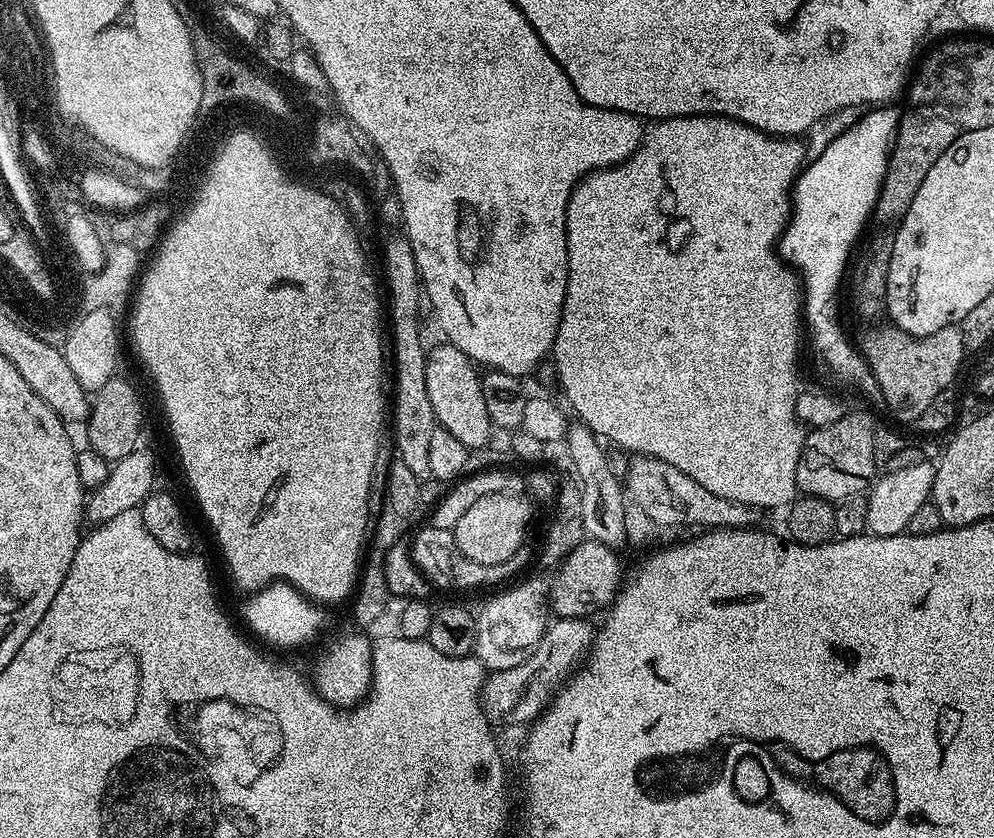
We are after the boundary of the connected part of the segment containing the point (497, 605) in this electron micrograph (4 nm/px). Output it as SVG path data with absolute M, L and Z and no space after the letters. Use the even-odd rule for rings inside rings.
M528 580L517 588L508 588L492 596L476 616L476 646L474 655L483 662L489 673L510 670L534 654L538 642L550 623L550 600L546 595L546 584L540 580Z

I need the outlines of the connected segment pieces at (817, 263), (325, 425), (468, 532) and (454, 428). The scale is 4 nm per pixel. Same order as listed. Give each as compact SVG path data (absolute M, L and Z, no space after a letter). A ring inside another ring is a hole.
M876 106L861 118L857 124L852 124L841 136L836 136L820 152L816 161L809 163L797 176L792 193L792 214L788 217L788 227L780 237L778 251L785 264L795 270L802 285L802 320L806 325L806 340L812 343L812 352L816 360L844 388L853 388L861 392L868 400L880 400L878 382L874 378L872 368L862 355L861 349L852 345L850 337L844 333L840 325L840 300L836 295L840 292L840 283L845 283L846 273L850 268L852 247L856 239L861 239L860 231L864 223L869 222L873 209L879 198L880 188L884 185L884 175L887 172L888 156L895 142L896 132L902 112L896 106Z
M234 136L220 155L219 163L215 164L195 211L191 216L181 215L177 220L172 233L159 241L154 252L156 257L148 273L144 272L139 281L134 296L136 313L132 316L132 340L160 391L164 416L168 419L184 476L200 503L200 512L208 519L220 543L220 552L232 571L233 582L245 588L245 593L284 581L303 592L309 600L324 606L331 606L339 600L347 601L357 587L358 573L362 568L360 551L364 548L364 535L370 532L368 499L372 496L372 475L376 472L380 431L384 428L386 332L380 329L380 292L376 289L376 276L364 257L367 256L366 249L357 245L347 220L337 211L335 204L287 183L251 136Z
M494 493L475 502L459 519L456 528L452 531L456 539L457 550L466 558L474 559L480 563L502 563L526 544L524 535L532 524L532 511L534 505L524 496L511 496L510 494Z
M440 342L436 349L427 353L426 387L430 403L434 406L436 423L450 430L462 446L469 450L480 448L494 435L490 414L486 414L486 398L482 398L481 373L472 360L458 350L458 346Z

